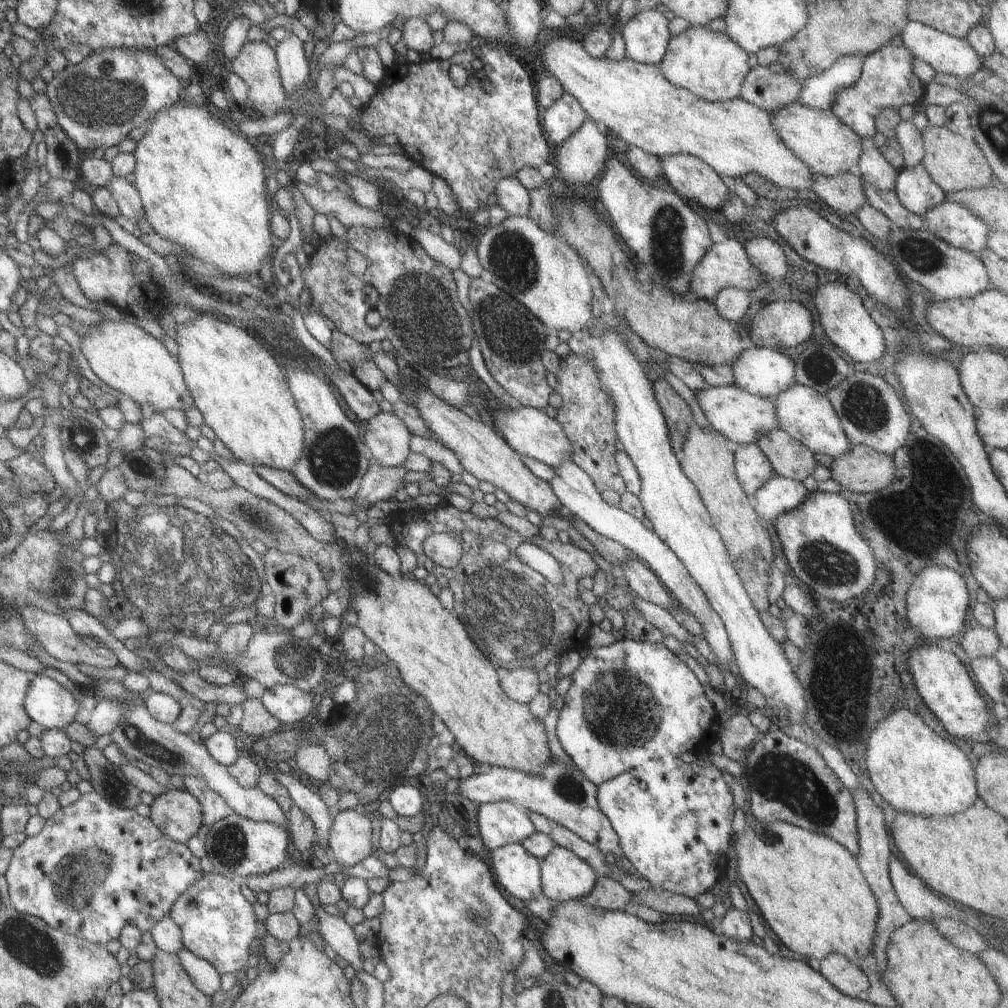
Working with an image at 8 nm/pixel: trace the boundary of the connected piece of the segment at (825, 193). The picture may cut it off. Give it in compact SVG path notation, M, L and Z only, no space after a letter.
M855 171L840 172L834 176L814 174L810 190L813 197L820 198L841 216L856 215L858 208L867 202L862 182Z

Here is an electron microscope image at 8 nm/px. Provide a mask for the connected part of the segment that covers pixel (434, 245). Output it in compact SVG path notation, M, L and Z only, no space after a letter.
M419 227L412 228L410 236L418 242L428 256L436 262L440 262L440 265L450 271L460 269L461 254L453 244L447 244L439 235L434 235L429 230Z

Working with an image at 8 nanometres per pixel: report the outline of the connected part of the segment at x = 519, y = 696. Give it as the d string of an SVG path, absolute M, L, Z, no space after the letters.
M525 667L508 670L508 674L500 681L500 686L508 698L526 705L540 693L540 684L536 670Z

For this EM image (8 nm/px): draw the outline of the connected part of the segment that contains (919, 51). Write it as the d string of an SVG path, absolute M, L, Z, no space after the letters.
M907 20L899 36L901 36L903 45L908 48L913 58L918 58L918 60L930 64L937 73L956 76L956 78L962 80L974 75L982 67L980 56L964 38L949 36L930 26L909 20Z

